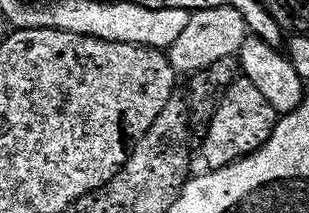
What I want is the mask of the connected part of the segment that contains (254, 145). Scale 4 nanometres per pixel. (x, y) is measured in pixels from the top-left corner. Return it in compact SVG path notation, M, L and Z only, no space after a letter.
M243 78L233 79L224 88L216 105L216 113L206 127L208 137L204 140L204 160L209 169L225 168L227 164L234 164L243 160L266 143L276 129L278 114L262 98L258 86L254 86Z

